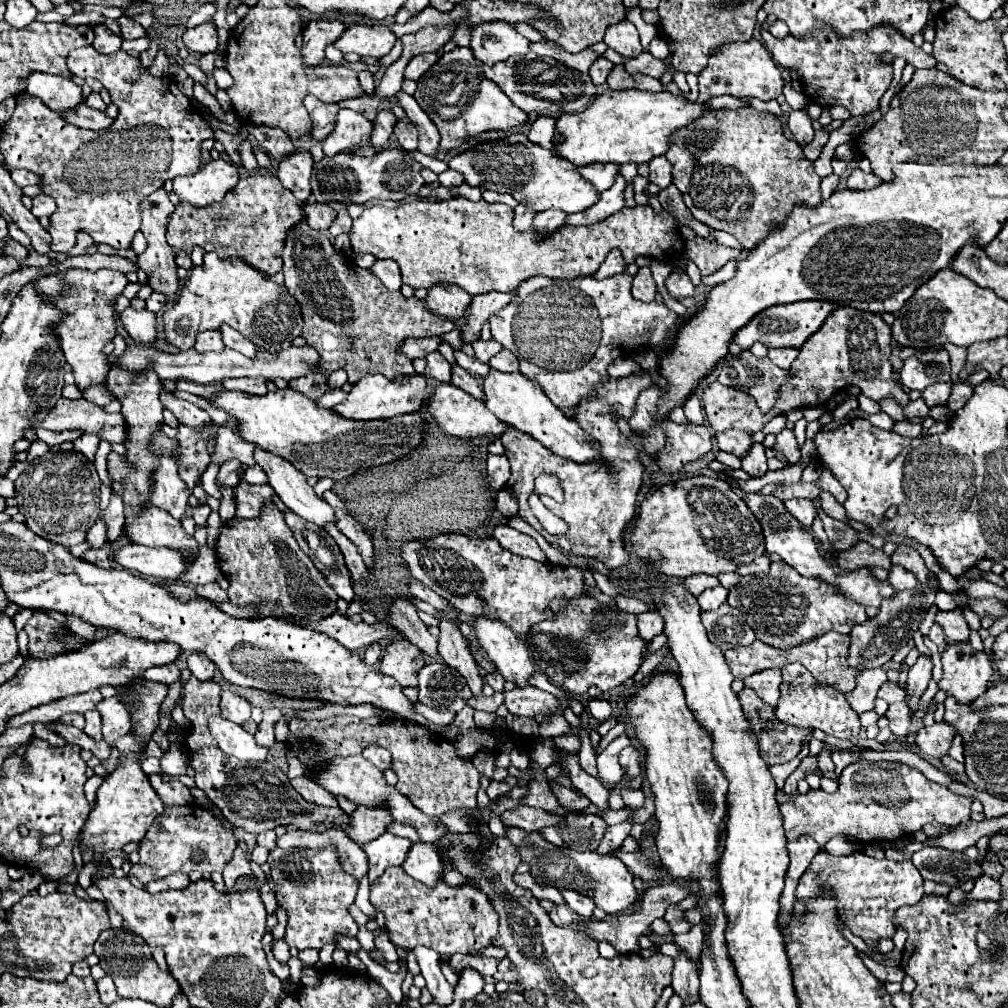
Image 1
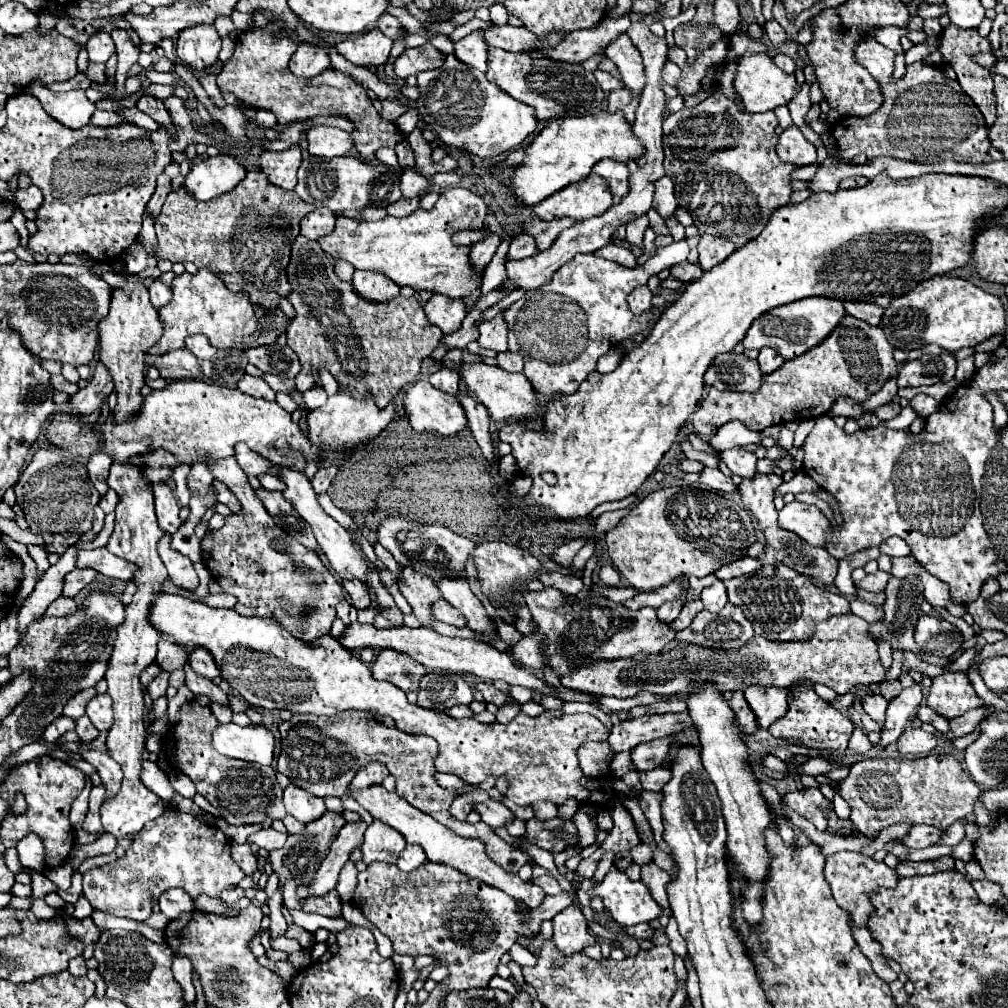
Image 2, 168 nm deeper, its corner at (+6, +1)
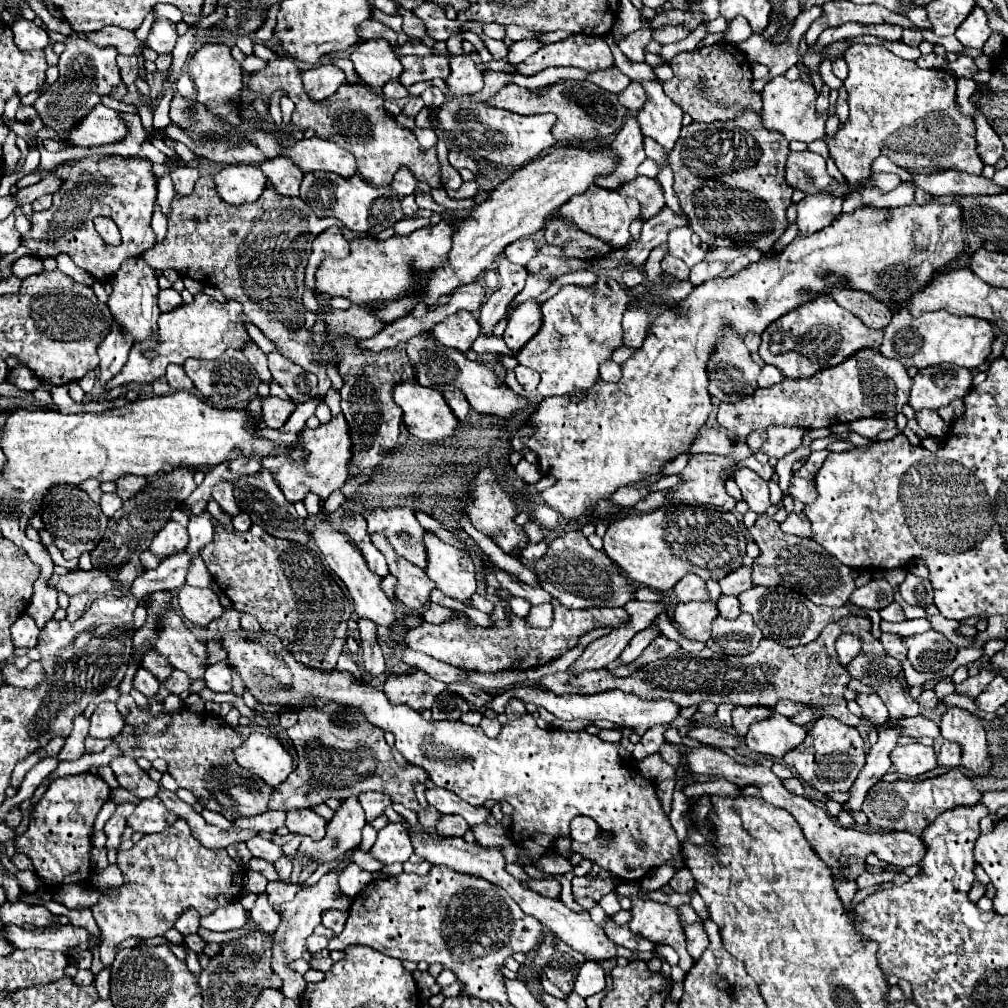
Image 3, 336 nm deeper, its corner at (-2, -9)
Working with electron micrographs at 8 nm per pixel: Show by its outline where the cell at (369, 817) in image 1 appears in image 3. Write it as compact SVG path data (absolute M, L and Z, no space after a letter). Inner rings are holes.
M352 851L346 853L346 857L348 857L348 861L340 863L336 869L332 869L330 873L326 873L316 885L304 885L304 887L296 893L296 897L294 897L292 901L280 905L280 925L278 925L276 933L274 933L274 947L272 947L272 971L284 981L284 995L286 995L286 997L294 997L294 999L296 999L296 997L300 997L302 991L306 989L304 977L298 975L296 971L292 971L292 969L288 967L288 963L290 963L290 961L296 961L296 959L300 959L300 957L304 955L304 951L306 951L306 939L308 939L308 937L314 933L314 929L320 925L320 915L322 915L322 911L326 911L326 909L348 911L348 905L352 903L350 897L336 899L336 895L334 895L334 893L340 889L340 887L338 887L338 873L340 873L346 865L352 863L352 861L350 861L350 859L352 859Z

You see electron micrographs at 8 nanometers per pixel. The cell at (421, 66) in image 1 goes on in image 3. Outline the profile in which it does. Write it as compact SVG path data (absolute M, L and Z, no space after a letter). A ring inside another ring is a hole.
M428 55L428 57L400 57L400 63L404 67L400 75L400 83L404 87L410 87L420 81L432 81L432 79L446 79L450 73L448 59L438 57L438 55Z

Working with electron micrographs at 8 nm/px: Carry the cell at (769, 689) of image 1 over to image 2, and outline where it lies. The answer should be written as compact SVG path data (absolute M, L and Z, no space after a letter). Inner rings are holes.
M748 685L744 689L744 697L746 697L748 705L752 707L752 711L756 713L756 719L762 729L768 729L770 723L780 719L788 709L786 691L782 687Z

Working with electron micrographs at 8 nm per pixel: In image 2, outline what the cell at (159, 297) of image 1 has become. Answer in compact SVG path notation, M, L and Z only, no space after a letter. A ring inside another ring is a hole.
M154 281L148 287L148 291L150 291L150 303L152 303L154 309L160 309L160 307L164 307L170 301L170 289L164 283L160 283L160 281Z

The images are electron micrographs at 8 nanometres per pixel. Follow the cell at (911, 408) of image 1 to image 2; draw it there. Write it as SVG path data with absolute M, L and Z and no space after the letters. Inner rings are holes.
M892 401L892 403L884 405L884 407L878 407L878 409L874 411L874 415L876 415L878 419L882 419L882 421L890 421L890 419L894 419L894 417L896 417L900 411L902 411L900 403Z

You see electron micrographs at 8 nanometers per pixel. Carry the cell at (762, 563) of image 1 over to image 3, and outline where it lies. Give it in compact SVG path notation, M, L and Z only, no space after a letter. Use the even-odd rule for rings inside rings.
M740 567L726 577L722 577L718 583L722 587L722 593L726 595L740 595L742 591L748 591L752 587L752 567Z

